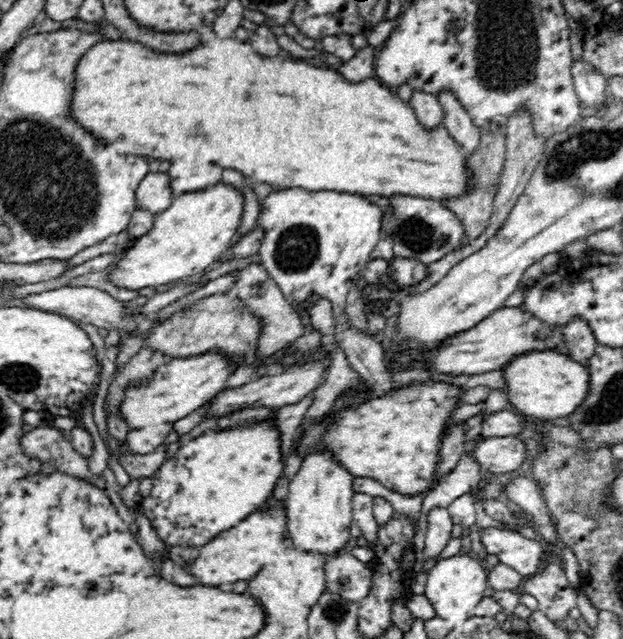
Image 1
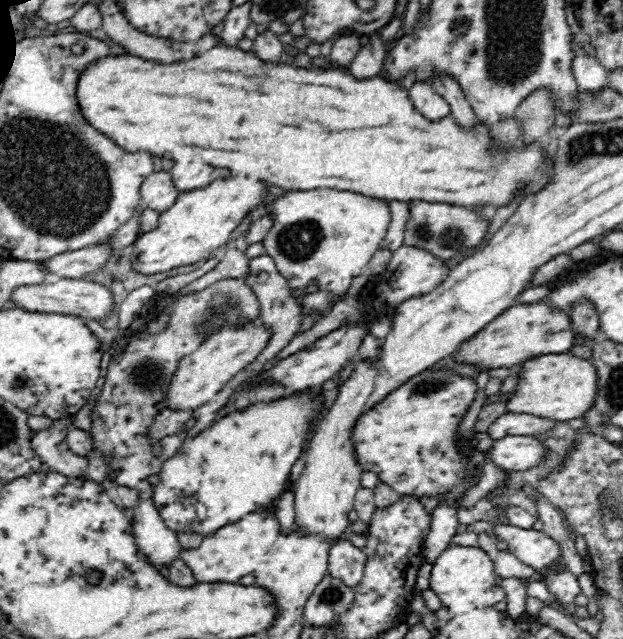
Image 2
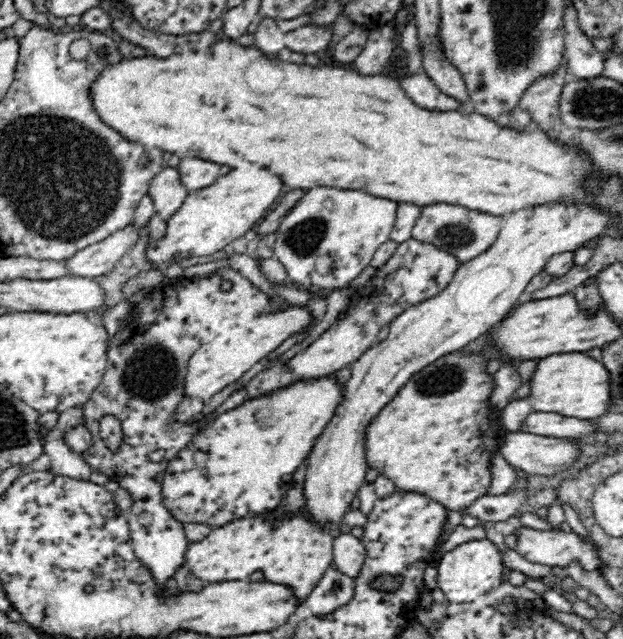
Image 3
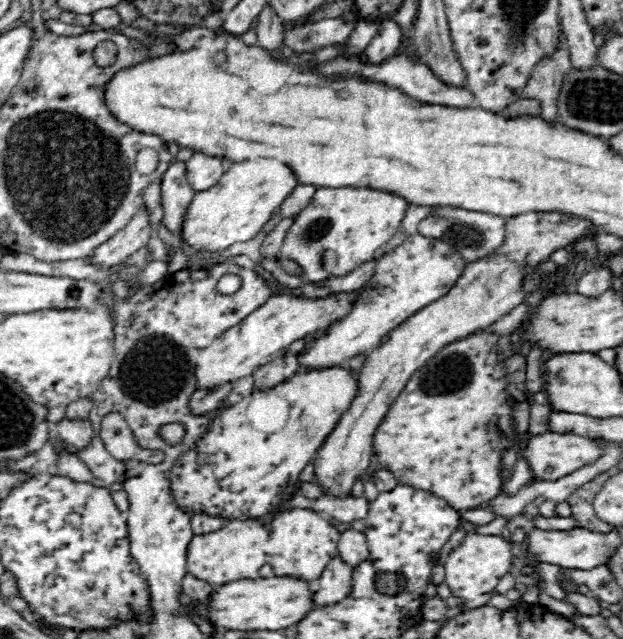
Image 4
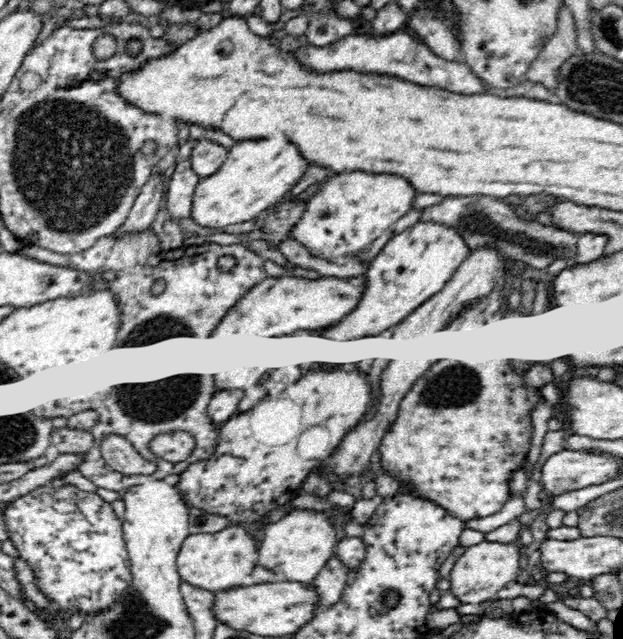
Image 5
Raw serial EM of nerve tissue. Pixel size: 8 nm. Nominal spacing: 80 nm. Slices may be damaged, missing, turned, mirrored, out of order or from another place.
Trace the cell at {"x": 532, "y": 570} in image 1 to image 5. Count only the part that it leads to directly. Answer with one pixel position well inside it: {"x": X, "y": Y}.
{"x": 583, "y": 558}

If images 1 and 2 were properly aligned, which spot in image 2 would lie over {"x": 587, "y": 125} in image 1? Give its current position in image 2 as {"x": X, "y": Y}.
{"x": 593, "y": 128}

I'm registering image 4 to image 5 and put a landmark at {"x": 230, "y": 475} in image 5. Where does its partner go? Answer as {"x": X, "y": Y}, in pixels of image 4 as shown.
{"x": 232, "y": 465}

